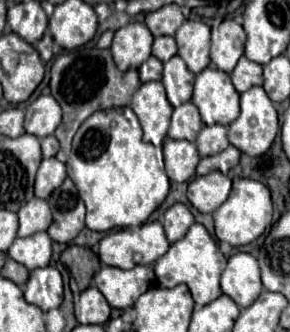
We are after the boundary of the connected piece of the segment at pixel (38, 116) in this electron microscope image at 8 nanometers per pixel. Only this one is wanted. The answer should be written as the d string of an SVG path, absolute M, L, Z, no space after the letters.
M39 95L25 109L25 131L43 139L61 123L61 107L51 95Z

